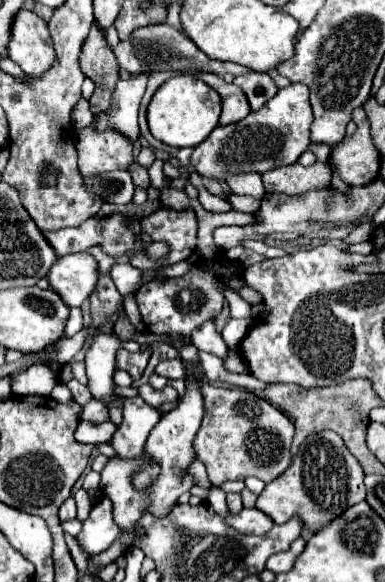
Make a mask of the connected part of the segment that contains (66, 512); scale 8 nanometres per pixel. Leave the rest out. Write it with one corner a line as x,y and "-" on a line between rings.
66,498
60,506
60,520
68,520
68,518
76,518
76,502
74,498

